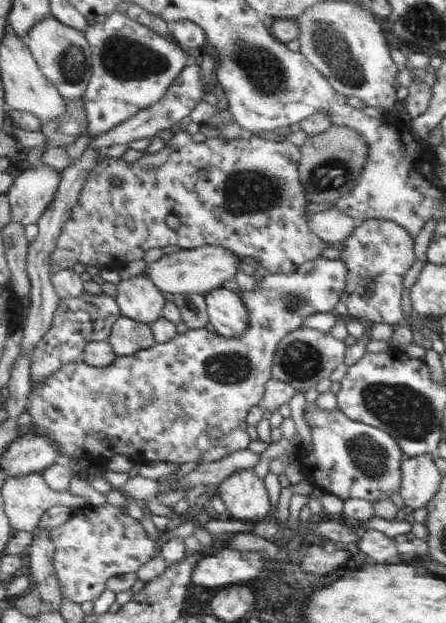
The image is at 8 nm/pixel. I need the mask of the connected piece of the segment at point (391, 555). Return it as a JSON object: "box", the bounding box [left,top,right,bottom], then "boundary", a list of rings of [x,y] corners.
{"box":[357,529,398,564],"boundary":[[[375,529],[360,530],[357,546],[362,553],[372,557],[376,563],[386,564],[398,562],[398,552],[394,538],[384,535]]]}

